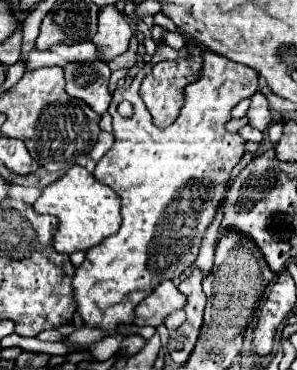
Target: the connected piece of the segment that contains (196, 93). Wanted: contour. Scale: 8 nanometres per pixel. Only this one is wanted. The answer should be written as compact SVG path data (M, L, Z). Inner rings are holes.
M161 44L151 62L147 62L139 74L133 78L129 88L117 88L113 94L113 102L109 106L109 114L113 116L113 146L105 152L105 156L95 166L95 178L105 186L113 188L121 196L121 228L117 234L109 236L95 248L87 250L83 264L77 268L73 278L77 310L81 318L91 328L101 330L117 330L119 324L131 324L135 306L145 300L163 280L175 278L175 270L183 270L197 260L201 240L205 238L205 230L211 226L217 206L225 196L225 184L231 178L231 170L245 154L245 140L239 134L231 134L225 130L227 120L231 120L231 108L239 104L243 98L249 98L257 92L259 74L249 66L237 64L213 52L205 52L205 64L201 70L201 78L187 86L187 100L181 110L181 116L167 128L157 128L153 124L149 110L145 108L139 86L143 76L161 60L177 58L179 52L167 44ZM129 100L133 104L133 116L123 118L117 112L117 106Z

